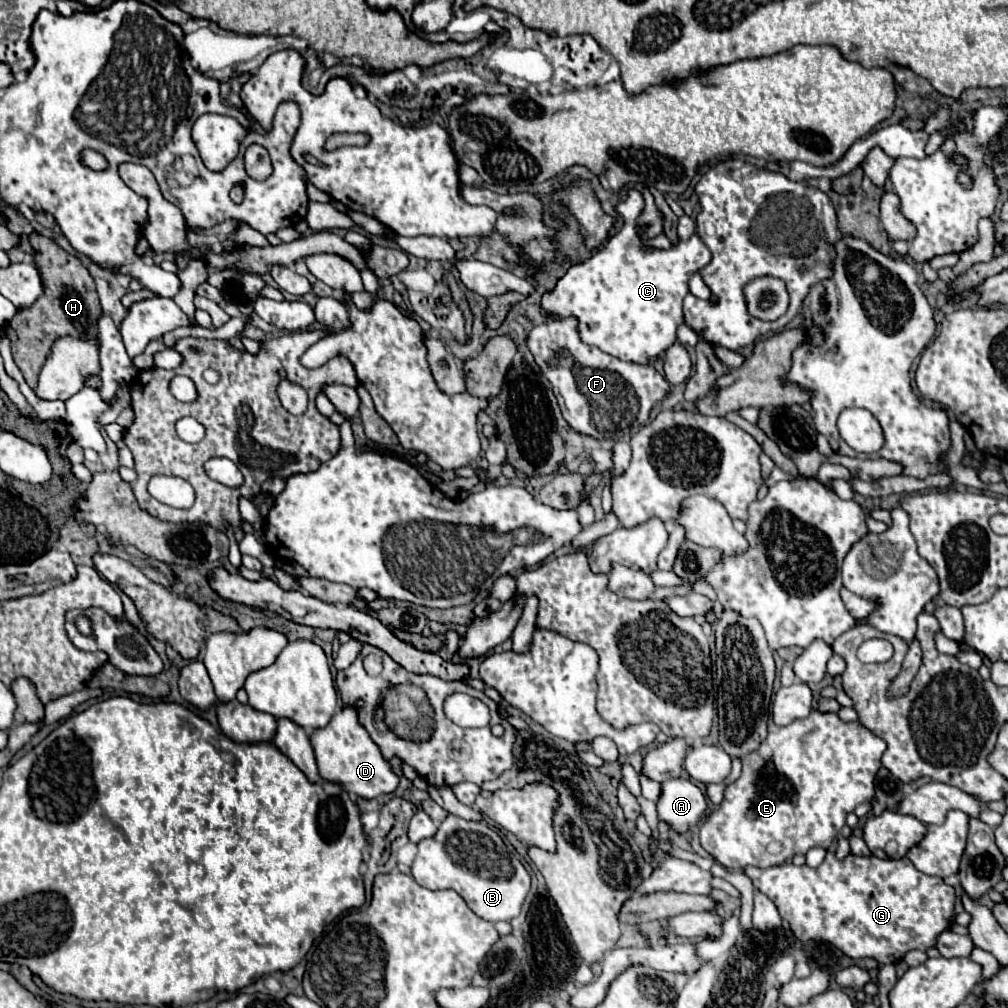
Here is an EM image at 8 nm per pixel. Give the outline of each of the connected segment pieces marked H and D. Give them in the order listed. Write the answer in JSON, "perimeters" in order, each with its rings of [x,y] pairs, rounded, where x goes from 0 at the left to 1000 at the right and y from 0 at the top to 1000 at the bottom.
{"perimeters":[[[[38,230],[30,234],[30,240],[36,248],[36,260],[46,288],[32,304],[22,306],[14,312],[14,315],[6,321],[6,331],[12,339],[12,353],[16,363],[24,371],[26,381],[34,387],[38,381],[38,371],[50,351],[52,341],[58,335],[97,335],[97,317],[101,313],[101,304],[91,274],[75,254],[65,252],[56,240]]],[[[341,700],[329,710],[325,720],[308,728],[310,742],[313,746],[313,758],[317,770],[325,776],[335,776],[343,786],[349,786],[361,794],[371,794],[377,788],[389,788],[395,782],[395,770],[389,766],[387,756],[379,752],[377,742],[369,736],[349,700]]]]}

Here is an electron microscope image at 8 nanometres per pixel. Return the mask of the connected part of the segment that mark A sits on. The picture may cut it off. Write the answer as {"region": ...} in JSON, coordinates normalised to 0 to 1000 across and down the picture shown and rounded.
{"region":[[[675,770],[657,778],[653,810],[667,825],[679,827],[694,815],[700,804],[700,792],[690,778]]]}

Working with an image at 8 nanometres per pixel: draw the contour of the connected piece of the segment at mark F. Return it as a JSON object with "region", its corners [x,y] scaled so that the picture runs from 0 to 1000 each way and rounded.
{"region":[[[558,315],[558,317],[544,317],[532,325],[526,327],[524,331],[524,345],[536,363],[536,369],[544,375],[548,381],[548,389],[558,405],[558,413],[563,419],[563,423],[577,433],[587,433],[591,437],[615,437],[621,431],[633,429],[645,415],[645,407],[649,401],[659,397],[659,393],[665,387],[665,381],[661,375],[651,369],[649,363],[643,361],[629,361],[629,359],[617,359],[615,355],[609,355],[591,343],[579,341],[573,335],[573,319],[569,315]]]}

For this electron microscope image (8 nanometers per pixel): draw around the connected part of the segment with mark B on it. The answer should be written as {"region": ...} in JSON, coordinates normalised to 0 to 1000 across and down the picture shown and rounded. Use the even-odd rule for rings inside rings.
{"region":[[[448,808],[438,813],[429,831],[415,835],[409,869],[417,879],[427,883],[452,883],[470,907],[486,915],[514,909],[526,883],[526,867],[492,823],[482,819],[482,815],[464,815]]]}

